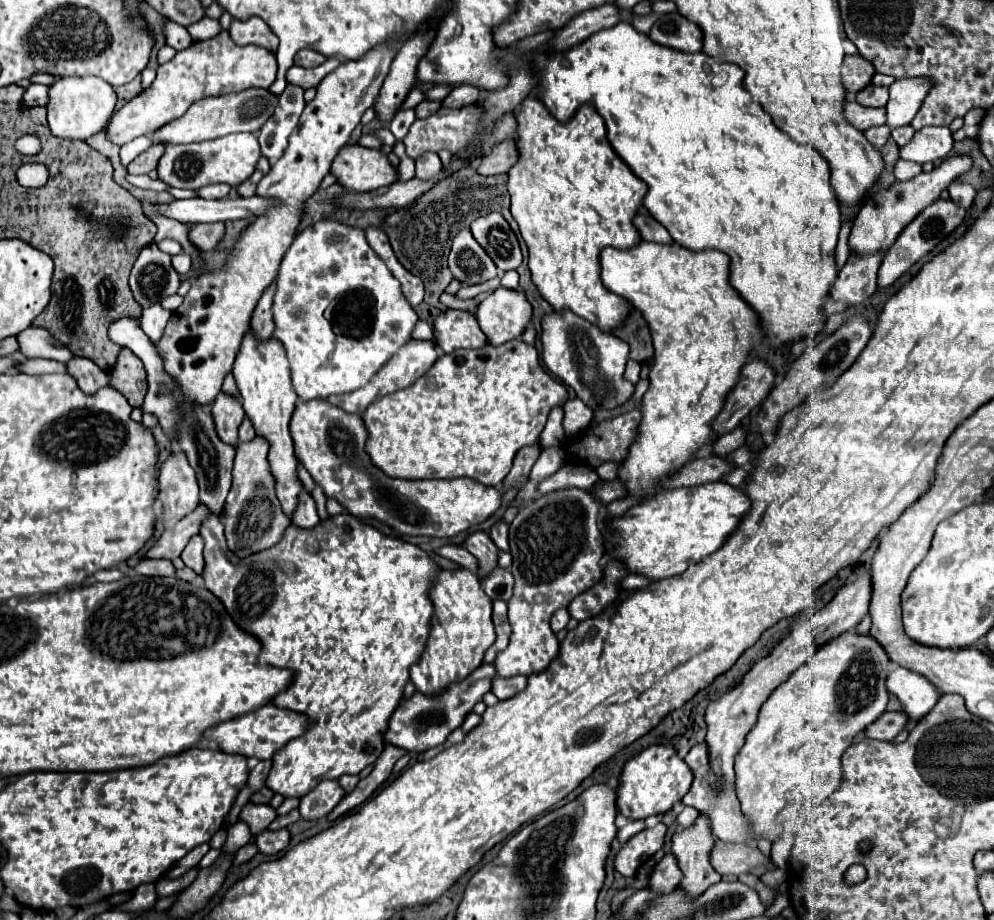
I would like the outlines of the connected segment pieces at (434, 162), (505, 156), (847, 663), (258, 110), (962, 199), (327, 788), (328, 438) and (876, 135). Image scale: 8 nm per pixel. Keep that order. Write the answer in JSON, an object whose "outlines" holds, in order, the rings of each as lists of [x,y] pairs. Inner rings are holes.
{"outlines":[[[[425,153],[415,159],[415,177],[423,181],[433,181],[441,173],[443,165],[437,153]]],[[[507,139],[491,149],[487,157],[479,161],[477,171],[481,175],[497,175],[497,173],[507,173],[519,159],[519,149],[513,139]]],[[[847,631],[845,635],[837,635],[837,639],[831,639],[825,647],[819,647],[813,657],[801,667],[797,669],[785,683],[781,683],[781,687],[777,687],[769,699],[761,705],[761,711],[759,711],[759,719],[755,723],[755,727],[749,731],[747,735],[747,741],[745,745],[741,747],[737,759],[735,759],[735,773],[737,773],[737,799],[741,803],[741,811],[745,811],[745,815],[751,819],[751,825],[753,825],[753,833],[755,837],[767,837],[769,841],[777,839],[781,835],[781,829],[783,829],[783,823],[787,819],[795,819],[793,821],[793,845],[795,845],[795,825],[801,821],[801,817],[807,817],[809,811],[813,807],[819,807],[821,803],[825,803],[831,795],[831,791],[835,791],[839,787],[839,781],[841,781],[841,755],[845,753],[845,749],[853,743],[853,737],[863,731],[867,725],[871,725],[875,719],[881,717],[881,713],[885,711],[887,707],[887,701],[889,701],[889,693],[885,689],[885,679],[887,679],[887,673],[889,673],[889,657],[885,653],[885,649],[871,637],[871,635],[859,635],[859,633],[851,633]]],[[[245,89],[239,93],[201,99],[197,103],[193,103],[183,117],[175,119],[175,121],[167,123],[165,127],[161,127],[159,131],[155,131],[151,139],[155,143],[171,145],[171,143],[197,143],[197,141],[225,137],[225,135],[241,133],[241,131],[257,133],[263,127],[263,123],[273,115],[273,111],[277,107],[277,97],[279,95],[271,93],[269,89]]],[[[955,181],[955,183],[949,185],[949,195],[951,195],[951,199],[953,199],[957,205],[961,205],[963,209],[969,209],[969,207],[973,205],[973,199],[975,199],[977,191],[975,191],[971,185],[967,185],[967,183]]],[[[321,781],[315,789],[301,797],[299,813],[303,819],[323,819],[331,813],[331,809],[343,799],[345,791],[339,787],[337,781]]],[[[325,399],[299,403],[291,419],[291,437],[295,443],[295,455],[327,497],[337,497],[337,501],[357,517],[383,521],[399,535],[425,535],[439,539],[455,537],[457,533],[483,523],[501,507],[501,493],[495,487],[477,483],[475,479],[409,481],[385,475],[379,467],[373,467],[369,453],[365,451],[367,431],[363,417],[357,413],[345,413],[339,407],[329,405]],[[351,481],[359,487],[359,499],[355,501],[341,497],[341,489]]],[[[887,125],[873,127],[873,129],[867,129],[867,131],[865,131],[865,137],[867,137],[877,149],[881,149],[881,147],[887,143],[887,139],[891,137],[891,129],[889,129]]]]}

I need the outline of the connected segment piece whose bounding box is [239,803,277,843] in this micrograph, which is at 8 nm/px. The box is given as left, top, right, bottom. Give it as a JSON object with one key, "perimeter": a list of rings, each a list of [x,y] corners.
{"perimeter":[[[245,803],[239,817],[249,823],[251,831],[250,843],[255,843],[255,835],[263,829],[269,827],[269,823],[277,817],[277,811],[271,805],[255,805],[255,803]]]}

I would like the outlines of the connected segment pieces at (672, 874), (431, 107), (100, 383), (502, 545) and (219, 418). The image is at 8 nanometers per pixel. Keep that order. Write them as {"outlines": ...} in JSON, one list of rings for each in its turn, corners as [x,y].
{"outlines":[[[[667,853],[653,869],[649,887],[653,887],[653,891],[669,891],[677,887],[679,881],[681,881],[681,871],[677,867],[677,859],[673,859],[673,855]]],[[[421,101],[417,107],[415,107],[415,114],[417,119],[425,119],[435,113],[441,103],[439,101]]],[[[73,357],[71,361],[67,361],[67,369],[69,375],[73,375],[79,381],[79,387],[85,393],[95,393],[97,389],[111,383],[111,371],[97,367],[91,359],[85,357],[77,357],[77,359]]],[[[503,521],[495,523],[495,525],[491,527],[491,531],[489,531],[489,537],[493,539],[493,543],[495,543],[499,549],[503,549],[503,551],[507,551],[507,549],[509,549],[507,531],[509,531],[509,527],[507,527],[507,523],[503,523]]],[[[219,393],[217,399],[213,401],[211,407],[213,419],[215,419],[215,427],[217,427],[217,435],[231,445],[237,445],[237,429],[243,421],[243,407],[241,407],[241,399],[237,395],[227,395],[227,393]]]]}

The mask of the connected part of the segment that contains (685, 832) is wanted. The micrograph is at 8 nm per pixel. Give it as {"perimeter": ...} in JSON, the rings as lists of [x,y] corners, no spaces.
{"perimeter":[[[699,813],[691,827],[679,829],[673,835],[671,853],[679,859],[679,867],[685,875],[681,885],[691,895],[699,895],[711,883],[721,881],[721,875],[717,875],[717,871],[713,871],[713,865],[709,863],[709,849],[713,849],[713,843],[715,835],[705,813]]]}

